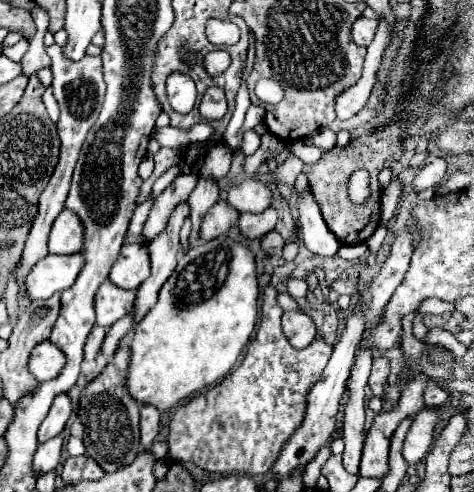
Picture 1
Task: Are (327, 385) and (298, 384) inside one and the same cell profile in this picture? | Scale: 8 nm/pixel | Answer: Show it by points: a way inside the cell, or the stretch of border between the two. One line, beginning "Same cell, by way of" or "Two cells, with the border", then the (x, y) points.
Two cells, with the border (276, 461), (289, 438), (303, 424), (307, 409), (307, 394), (309, 394), (311, 388), (320, 379), (325, 366), (330, 360), (333, 346)

